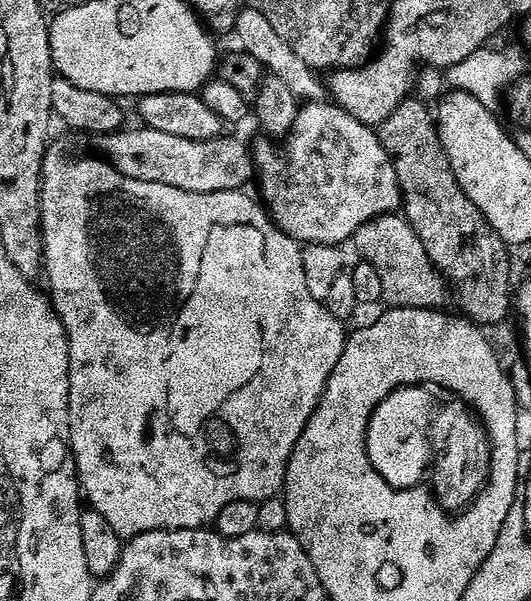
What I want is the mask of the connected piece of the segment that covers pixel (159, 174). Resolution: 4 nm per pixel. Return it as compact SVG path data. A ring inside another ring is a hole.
M126 127L99 140L105 151L102 152L104 159L115 165L127 178L135 178L139 182L159 182L163 186L175 186L175 190L187 190L195 194L215 194L242 191L249 178L254 177L250 149L244 148L237 140L222 138L193 142L191 138L175 138L160 130L136 127Z

